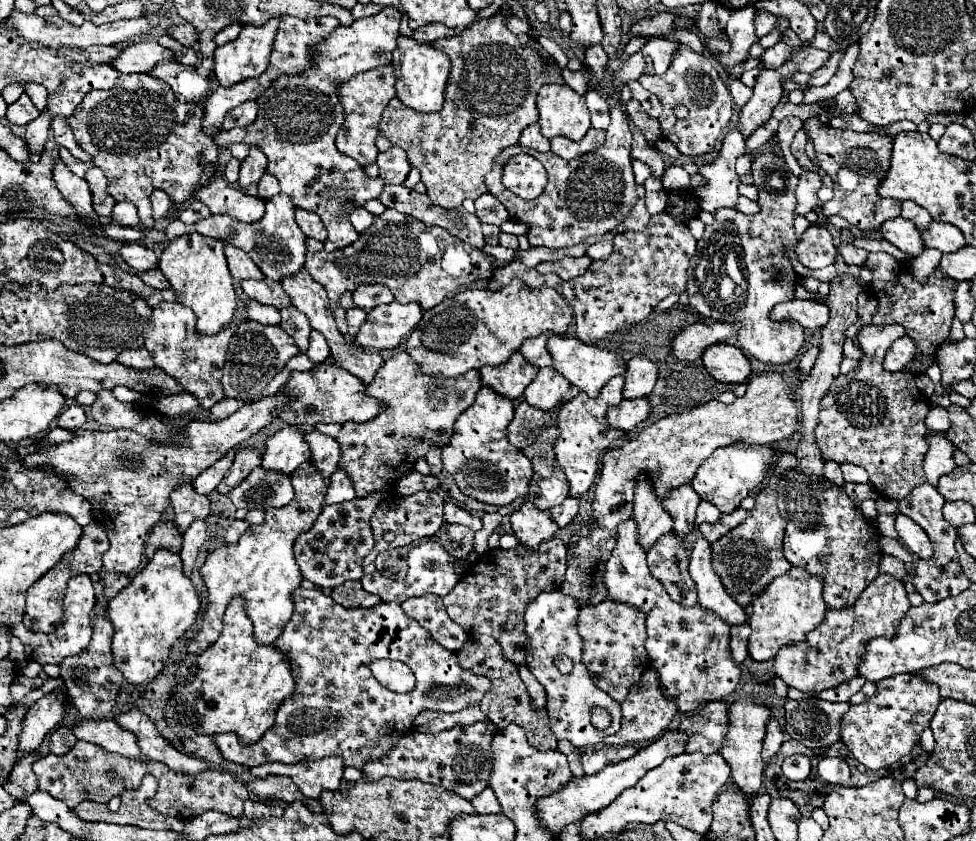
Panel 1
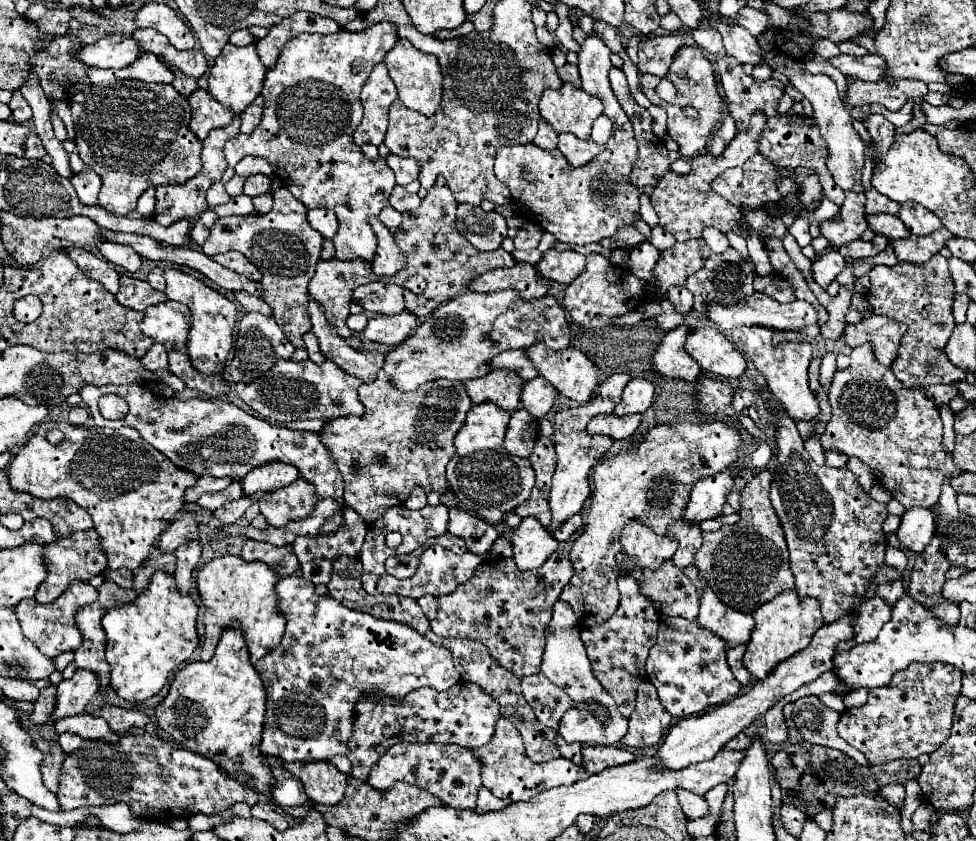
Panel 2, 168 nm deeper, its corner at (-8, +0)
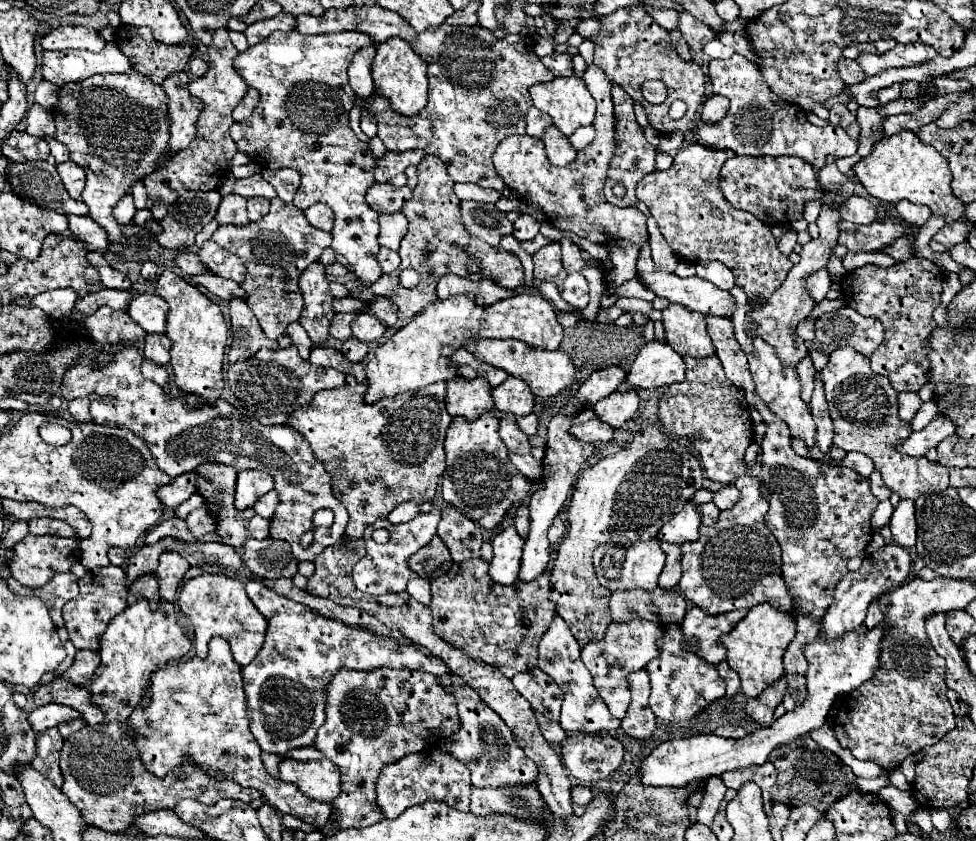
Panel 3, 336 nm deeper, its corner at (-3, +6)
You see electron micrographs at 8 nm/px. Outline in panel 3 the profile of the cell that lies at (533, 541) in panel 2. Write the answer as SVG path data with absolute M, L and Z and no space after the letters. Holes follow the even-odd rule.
M509 525L491 543L495 553L489 569L491 579L501 585L515 583L517 571L521 569L521 547L525 545L525 539L517 535L517 529L513 525Z

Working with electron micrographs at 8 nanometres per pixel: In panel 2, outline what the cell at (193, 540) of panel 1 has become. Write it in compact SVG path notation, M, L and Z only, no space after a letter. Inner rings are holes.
M192 541L190 545L180 545L174 555L176 555L176 571L174 571L174 579L178 583L178 591L182 595L190 593L190 585L192 585L192 571L198 565L202 553L202 545L198 541Z

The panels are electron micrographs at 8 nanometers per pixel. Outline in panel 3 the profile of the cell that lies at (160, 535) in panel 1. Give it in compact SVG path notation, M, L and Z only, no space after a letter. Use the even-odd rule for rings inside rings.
M141 575L141 579L135 579L129 587L129 605L135 603L135 599L145 597L151 601L151 607L155 609L157 603L161 601L159 597L159 583L157 583L157 575Z

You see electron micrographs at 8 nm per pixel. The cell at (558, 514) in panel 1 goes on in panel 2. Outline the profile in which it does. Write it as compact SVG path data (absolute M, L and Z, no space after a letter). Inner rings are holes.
M580 515L570 517L566 523L562 523L562 525L556 529L556 533L554 533L556 541L566 541L566 539L568 539L580 525L582 525L582 517L580 517Z

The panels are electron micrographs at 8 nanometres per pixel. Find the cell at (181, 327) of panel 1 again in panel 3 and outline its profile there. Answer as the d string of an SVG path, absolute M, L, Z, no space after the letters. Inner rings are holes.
M143 293L129 303L127 311L133 321L139 323L147 333L165 333L167 305L169 303L165 303L165 299L161 299L159 295Z

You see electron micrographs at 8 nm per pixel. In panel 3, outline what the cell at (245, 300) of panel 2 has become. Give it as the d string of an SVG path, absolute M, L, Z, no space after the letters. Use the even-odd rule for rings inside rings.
M199 275L199 277L191 277L193 285L203 285L205 289L209 289L213 295L217 295L219 299L233 299L233 295L245 299L245 289L239 283L233 283L231 279L223 279L219 275Z

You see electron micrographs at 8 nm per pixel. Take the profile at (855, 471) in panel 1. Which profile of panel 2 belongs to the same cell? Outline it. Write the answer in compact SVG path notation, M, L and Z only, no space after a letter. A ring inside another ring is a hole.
M826 451L826 465L828 467L846 467L848 457L838 451Z

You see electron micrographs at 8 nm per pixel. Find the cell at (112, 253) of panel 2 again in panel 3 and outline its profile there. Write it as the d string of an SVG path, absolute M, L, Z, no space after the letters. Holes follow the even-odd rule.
M69 215L69 231L87 243L89 249L105 253L109 249L109 239L105 235L105 229L101 229L99 223L95 223L91 217L75 217Z

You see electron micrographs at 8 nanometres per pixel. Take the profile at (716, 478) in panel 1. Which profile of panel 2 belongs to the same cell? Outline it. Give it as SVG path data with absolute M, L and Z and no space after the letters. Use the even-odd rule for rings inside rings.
M726 469L714 477L700 479L690 491L690 501L686 505L682 521L700 523L704 519L718 517L726 503L726 495L734 485L734 475L736 469Z

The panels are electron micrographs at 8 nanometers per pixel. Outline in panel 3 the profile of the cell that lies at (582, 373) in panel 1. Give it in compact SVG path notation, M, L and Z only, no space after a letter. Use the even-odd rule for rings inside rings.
M489 339L489 341L467 341L465 349L477 355L477 359L483 359L499 369L505 369L513 377L521 377L529 383L531 391L539 397L553 397L563 391L567 391L575 381L575 365L571 361L571 355L567 355L561 349L545 351L545 349L533 349L527 343L515 341L515 339Z

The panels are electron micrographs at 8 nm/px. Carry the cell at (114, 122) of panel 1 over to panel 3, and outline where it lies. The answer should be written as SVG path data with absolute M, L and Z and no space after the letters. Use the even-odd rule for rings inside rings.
M137 71L121 75L93 75L85 81L67 83L59 89L59 105L53 109L57 123L55 137L67 145L71 161L79 163L87 173L87 185L83 191L83 203L89 207L91 217L109 233L111 251L121 253L121 227L113 219L113 207L123 199L133 183L141 181L153 171L165 167L173 155L169 155L169 109L165 105L165 91L151 79Z

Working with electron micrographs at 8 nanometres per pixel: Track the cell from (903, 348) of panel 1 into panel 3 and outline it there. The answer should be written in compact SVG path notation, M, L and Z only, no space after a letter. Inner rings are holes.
M851 307L823 313L815 323L815 339L833 347L853 347L871 357L885 341L885 327L877 319L857 315Z

